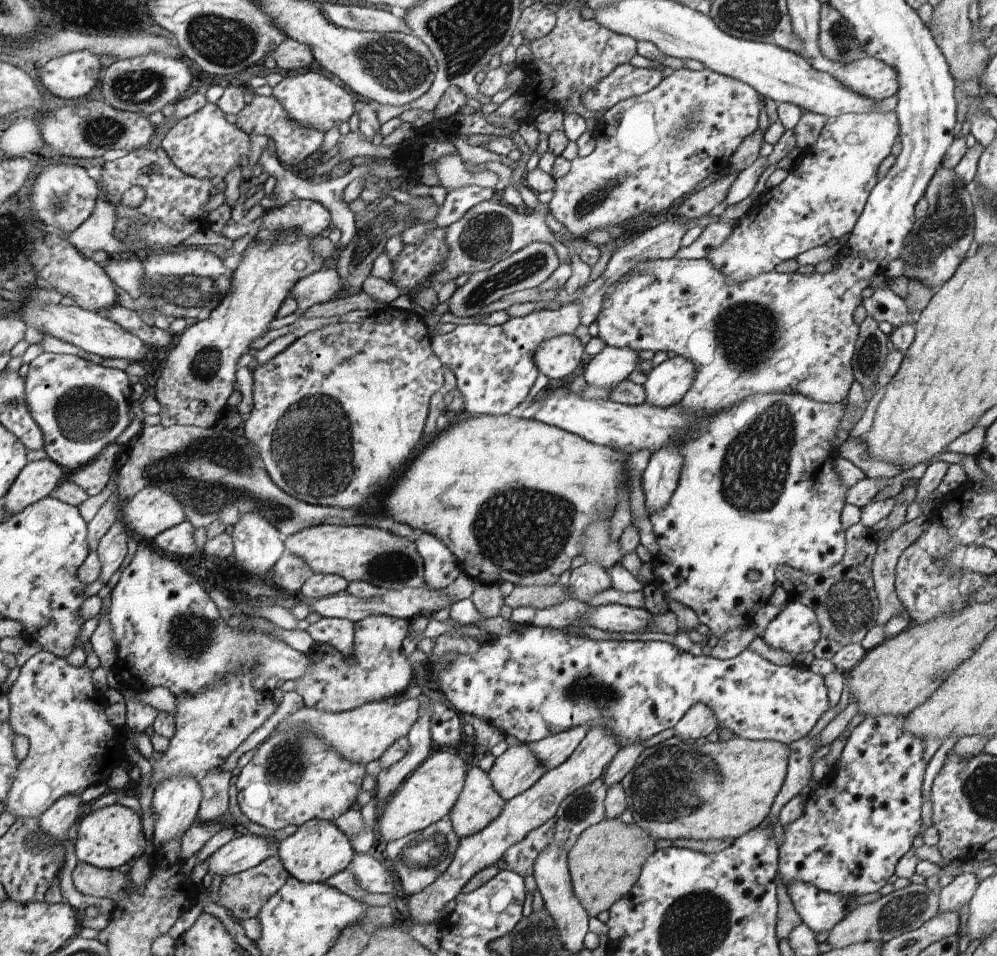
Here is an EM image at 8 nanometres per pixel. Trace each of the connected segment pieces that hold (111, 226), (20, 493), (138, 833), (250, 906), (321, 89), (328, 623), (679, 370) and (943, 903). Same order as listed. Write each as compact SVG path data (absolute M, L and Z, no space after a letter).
M100 192L99 203L92 211L90 218L73 233L69 233L69 241L84 256L104 250L109 256L126 250L126 246L115 237L116 208L108 202L106 192Z
M50 458L28 462L4 495L4 508L10 515L23 511L32 503L52 495L66 477L67 471Z
M117 802L98 810L85 811L72 846L79 862L108 870L119 869L122 864L134 860L134 854L144 846L140 814Z
M279 856L270 857L254 868L224 877L216 902L220 906L224 906L230 916L238 922L248 918L256 918L260 911L267 906L268 900L284 886L289 878L290 873L286 870Z
M312 70L305 74L286 75L273 88L271 97L283 104L292 120L304 125L304 128L315 128L320 132L326 133L330 128L348 121L350 116L354 114L354 98L350 92L320 72L312 72Z
M322 617L307 629L316 644L328 644L344 654L348 664L354 664L355 623L348 619Z
M682 355L667 358L647 375L643 387L648 404L668 408L679 404L695 383L696 366Z
M964 872L945 886L940 894L939 912L960 912L966 904L972 900L972 896L978 886L978 878L975 872Z

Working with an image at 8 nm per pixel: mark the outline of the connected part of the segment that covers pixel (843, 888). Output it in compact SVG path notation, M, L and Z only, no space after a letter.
M894 714L868 716L850 732L851 734L846 740L840 758L830 768L831 772L818 783L818 787L806 798L804 814L796 822L792 822L792 824L788 824L783 828L784 840L780 844L780 874L782 874L784 884L788 885L790 882L800 880L800 882L806 882L806 884L814 884L824 892L856 897L858 895L878 893L880 888L888 882L888 878L894 874L896 864L912 848L912 841L920 832L920 824L922 824L922 818L920 818L920 806L922 806L920 787L924 780L926 768L923 756L925 750L924 741L912 736L912 734L908 734L908 732L904 732L904 720L906 720L906 715L902 716L902 714L898 714L898 716L894 716Z

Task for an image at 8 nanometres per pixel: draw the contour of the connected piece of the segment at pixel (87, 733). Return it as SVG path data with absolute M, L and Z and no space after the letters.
M42 649L28 659L21 666L20 675L14 677L15 683L7 694L10 701L9 724L11 728L15 729L16 734L26 736L29 742L28 754L24 758L23 766L19 768L19 774L16 775L15 783L12 784L11 792L8 795L8 810L14 816L38 818L64 796L80 796L86 788L92 788L92 784L104 784L109 779L109 774L116 772L116 768L120 768L120 764L128 763L128 730L125 727L121 728L117 727L116 724L112 724L112 708L108 708L110 705L108 703L108 696L105 696L104 692L100 691L100 684L96 684L96 676L92 676L92 672L86 664L81 667L70 665L65 658L60 658L55 653Z

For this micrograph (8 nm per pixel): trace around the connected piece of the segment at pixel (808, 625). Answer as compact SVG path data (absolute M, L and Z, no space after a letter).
M787 603L787 606L769 622L765 629L766 631L762 636L762 640L770 648L784 650L794 656L800 654L800 652L812 651L821 637L821 630L816 613L802 603Z

